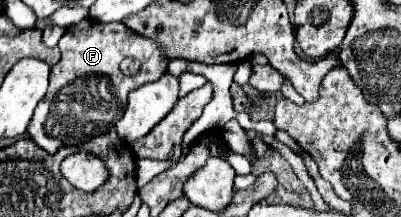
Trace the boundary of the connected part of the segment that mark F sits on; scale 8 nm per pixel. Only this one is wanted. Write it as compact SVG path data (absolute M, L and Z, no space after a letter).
M88 18L70 26L60 38L58 48L62 60L52 66L48 92L36 106L26 132L48 154L56 154L62 146L84 144L114 128L116 118L124 114L128 92L146 82L160 80L168 66L156 42L128 30L122 22L102 24Z

